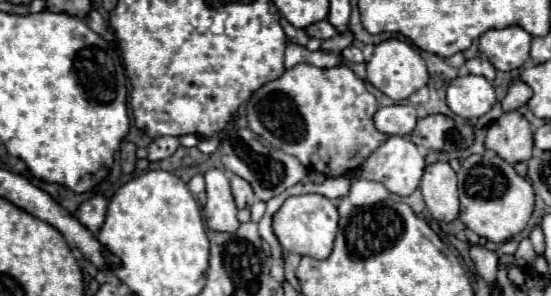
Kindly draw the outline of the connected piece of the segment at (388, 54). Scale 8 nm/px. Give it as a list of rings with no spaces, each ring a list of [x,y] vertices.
[[[390,38],[390,40],[380,42],[374,48],[372,60],[366,64],[366,70],[368,70],[368,80],[380,92],[384,92],[386,96],[390,96],[396,102],[406,100],[410,94],[414,94],[418,88],[426,86],[426,82],[428,82],[428,70],[426,70],[426,64],[424,64],[420,52],[400,38]]]

